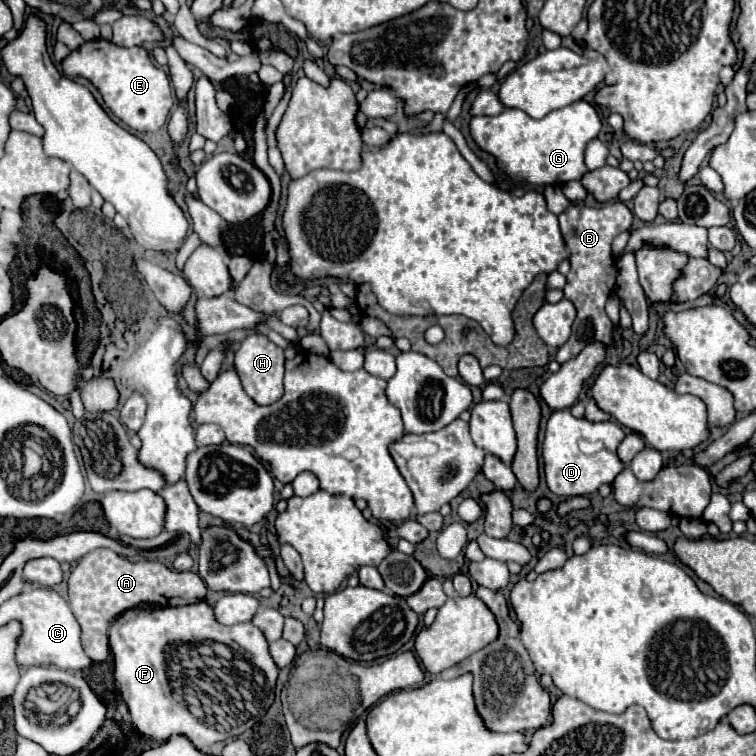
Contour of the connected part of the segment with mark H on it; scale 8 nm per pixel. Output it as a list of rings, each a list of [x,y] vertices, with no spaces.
[[[251,332],[239,346],[239,350],[235,352],[235,368],[239,372],[241,384],[245,388],[245,392],[257,402],[257,404],[271,404],[275,400],[281,398],[283,392],[283,350],[273,344],[265,334],[261,332]]]

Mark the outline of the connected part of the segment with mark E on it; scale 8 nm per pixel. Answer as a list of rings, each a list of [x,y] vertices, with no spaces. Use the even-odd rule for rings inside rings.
[[[91,40],[73,50],[63,62],[63,74],[69,78],[87,78],[103,96],[109,110],[137,132],[157,132],[169,118],[173,94],[167,74],[155,66],[149,52],[141,46],[121,48],[109,40]]]

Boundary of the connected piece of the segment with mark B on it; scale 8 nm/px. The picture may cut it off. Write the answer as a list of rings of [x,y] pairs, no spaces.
[[[609,202],[601,208],[569,204],[559,214],[559,226],[561,226],[561,234],[565,240],[565,250],[569,252],[567,260],[571,264],[563,292],[565,292],[565,298],[571,300],[577,308],[573,332],[555,356],[555,360],[559,364],[573,360],[585,346],[589,346],[593,342],[601,342],[607,348],[615,348],[613,322],[605,314],[605,302],[607,302],[609,294],[615,290],[615,278],[617,278],[615,260],[611,256],[611,242],[617,234],[625,232],[631,226],[631,222],[633,222],[633,214],[621,202]]]

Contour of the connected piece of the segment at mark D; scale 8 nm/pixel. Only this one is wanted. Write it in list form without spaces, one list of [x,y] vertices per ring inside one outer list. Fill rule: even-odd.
[[[569,410],[553,412],[545,428],[545,440],[543,440],[543,452],[541,452],[543,464],[545,464],[545,482],[549,490],[557,496],[571,498],[571,496],[585,496],[585,494],[597,492],[601,484],[611,484],[613,478],[625,466],[617,458],[617,444],[623,438],[625,438],[623,428],[613,420],[593,424],[593,422],[587,422],[585,418],[573,418]],[[595,440],[601,440],[603,444]]]

